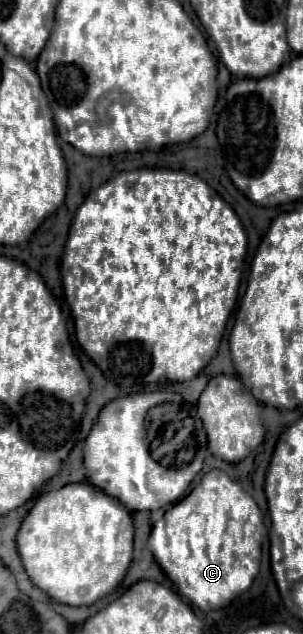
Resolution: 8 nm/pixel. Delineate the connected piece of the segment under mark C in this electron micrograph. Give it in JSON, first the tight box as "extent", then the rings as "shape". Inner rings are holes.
{"extent":[148,470,265,612],"shape":[[[210,470],[188,496],[174,504],[163,519],[152,525],[148,546],[180,594],[206,612],[224,608],[230,600],[250,588],[260,568],[265,535],[263,517],[255,500],[242,490],[238,482],[230,480],[226,472]],[[178,524],[180,532],[176,532]],[[186,530],[194,532],[188,536]]]}

